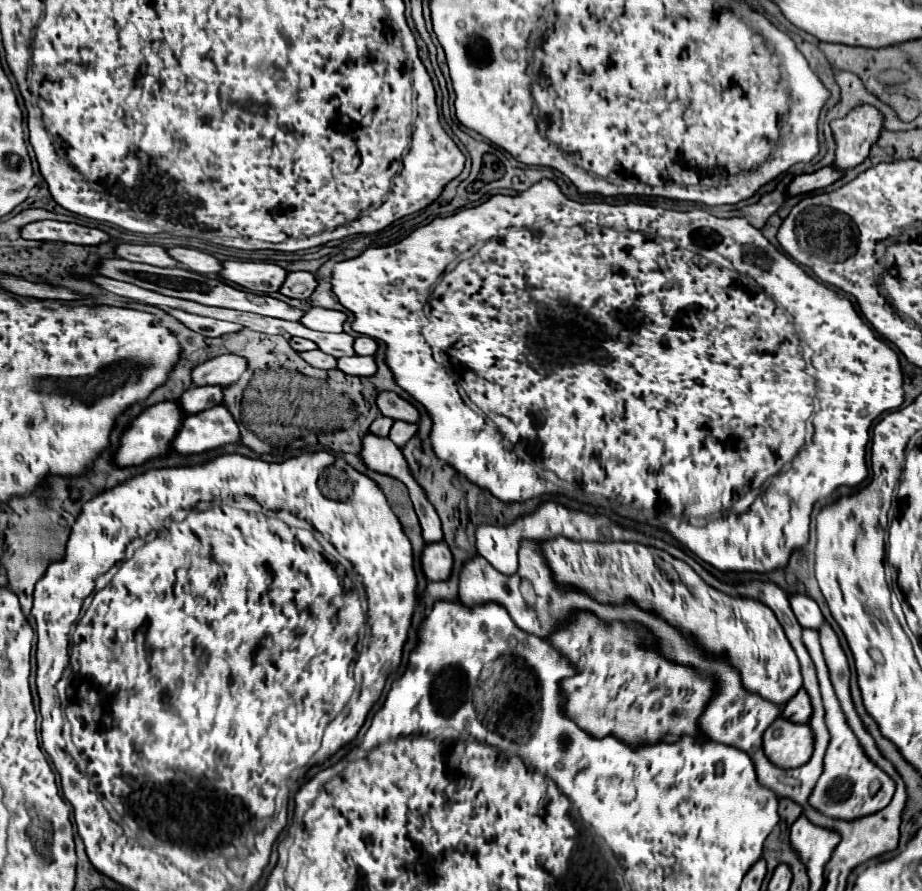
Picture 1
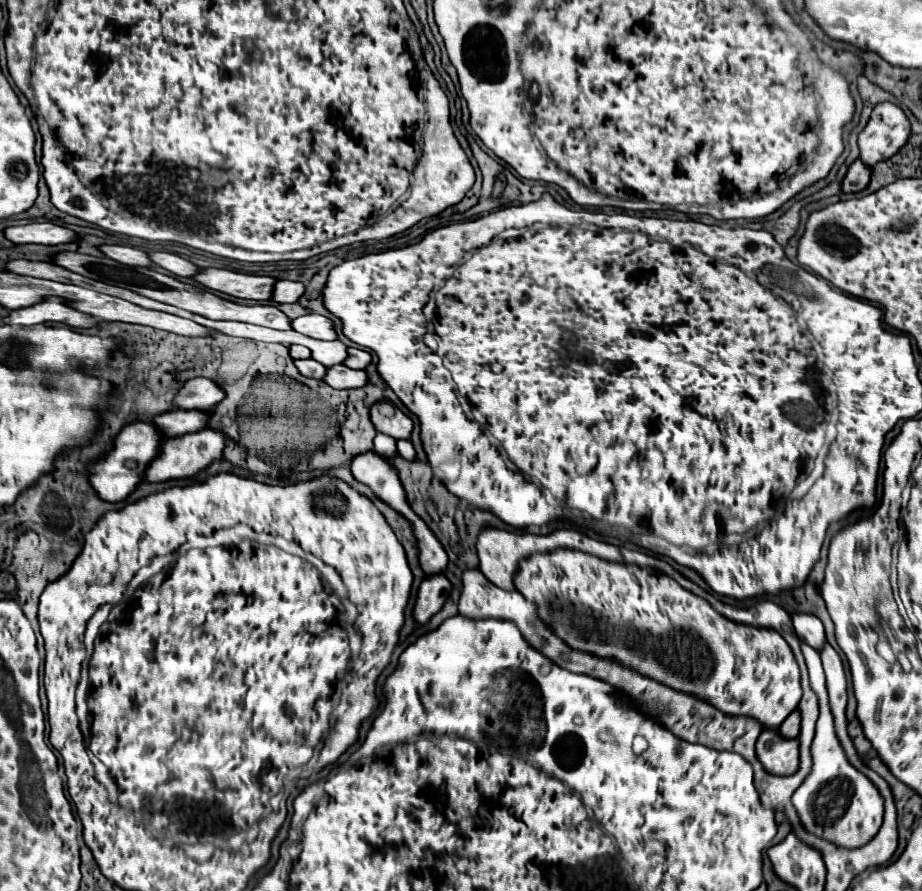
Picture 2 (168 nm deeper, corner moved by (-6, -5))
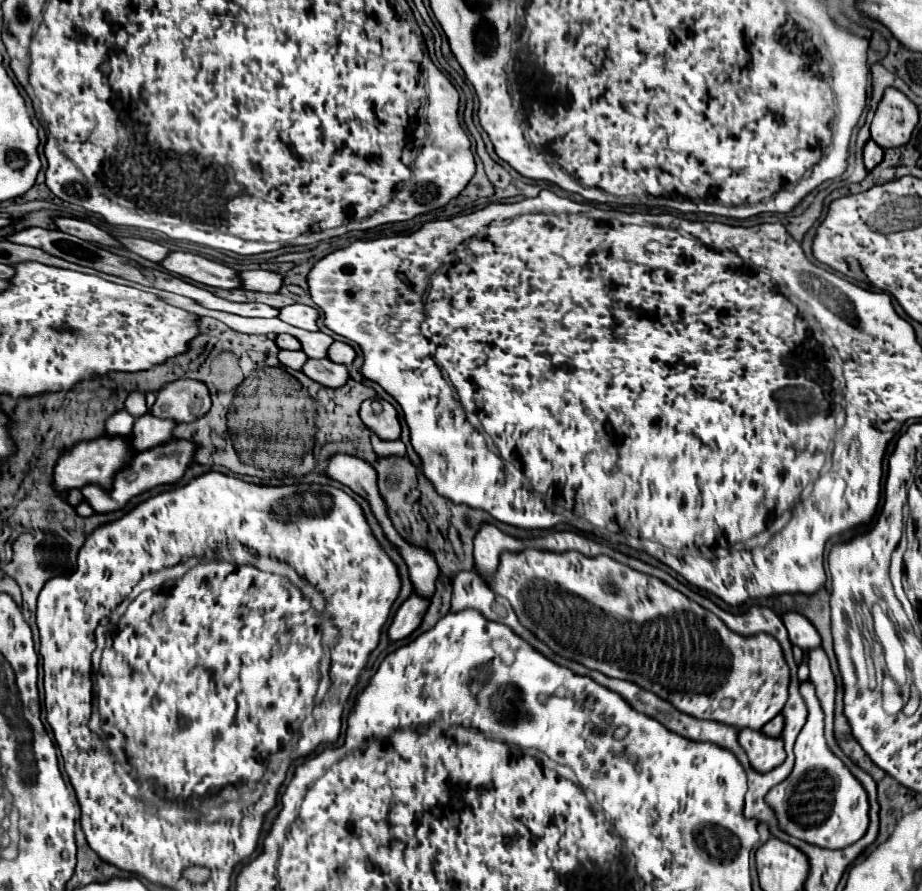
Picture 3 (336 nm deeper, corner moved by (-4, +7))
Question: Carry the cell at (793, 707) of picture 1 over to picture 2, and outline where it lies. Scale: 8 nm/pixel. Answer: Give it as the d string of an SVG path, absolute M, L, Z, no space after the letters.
M795 709L779 727L779 733L785 737L785 739L795 739L799 737L799 727L801 727L801 715L799 715L799 709Z

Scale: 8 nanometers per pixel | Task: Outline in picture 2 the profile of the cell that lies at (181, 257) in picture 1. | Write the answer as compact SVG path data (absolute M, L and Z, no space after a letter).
M159 251L159 253L149 253L151 261L163 269L167 269L169 273L177 275L177 277L193 277L195 273L199 273L199 267L195 263L191 263L189 259L183 259L175 253L167 253L167 251Z

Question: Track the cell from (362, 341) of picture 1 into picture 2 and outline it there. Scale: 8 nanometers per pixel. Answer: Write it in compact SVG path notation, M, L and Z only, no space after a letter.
M349 347L349 357L345 359L345 365L351 369L365 369L371 363L371 353L365 349L357 349L357 347Z

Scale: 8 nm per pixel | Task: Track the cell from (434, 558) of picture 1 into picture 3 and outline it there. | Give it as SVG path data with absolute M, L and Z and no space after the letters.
M411 595L399 607L399 611L393 617L393 623L387 629L389 641L401 641L401 639L409 637L421 625L421 619L423 619L427 607L429 607L429 601L427 599L421 599L417 595Z

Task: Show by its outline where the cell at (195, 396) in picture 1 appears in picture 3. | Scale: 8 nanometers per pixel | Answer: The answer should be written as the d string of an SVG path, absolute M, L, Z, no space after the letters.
M147 413L139 419L135 419L129 445L133 447L135 453L141 453L141 451L147 451L149 447L157 447L161 443L167 443L171 439L173 427L175 427L173 421L155 419L153 415Z

